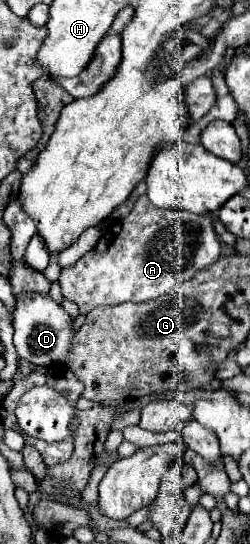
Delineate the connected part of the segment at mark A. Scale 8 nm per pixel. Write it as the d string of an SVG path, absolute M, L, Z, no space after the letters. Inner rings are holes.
M143 194L133 210L99 238L75 266L61 270L59 284L63 296L77 302L81 314L91 312L101 304L113 306L155 300L221 258L223 248L215 232L215 220L215 214L199 216L155 208L147 194Z

